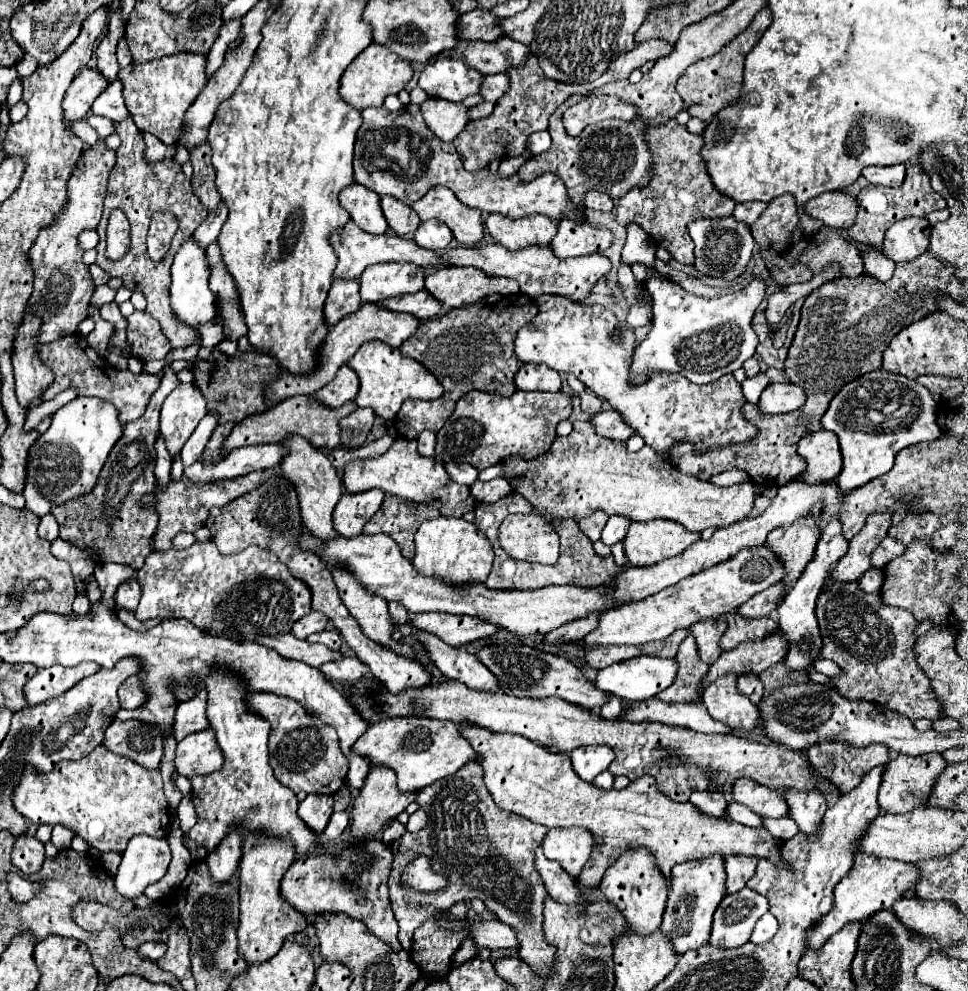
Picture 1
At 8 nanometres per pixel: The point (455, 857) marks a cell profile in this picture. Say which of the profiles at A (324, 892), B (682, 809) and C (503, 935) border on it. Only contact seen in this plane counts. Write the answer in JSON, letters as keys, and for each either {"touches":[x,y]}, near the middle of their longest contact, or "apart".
{"A":{"touches":[389,899]},"B":{"touches":[505,809]},"C":{"touches":[511,928]}}

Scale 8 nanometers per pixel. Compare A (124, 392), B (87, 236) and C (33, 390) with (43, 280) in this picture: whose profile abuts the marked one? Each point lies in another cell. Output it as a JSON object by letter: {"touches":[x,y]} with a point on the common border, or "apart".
{"A":{"touches":[57,339]},"B":{"touches":[78,236]},"C":{"touches":[41,323]}}

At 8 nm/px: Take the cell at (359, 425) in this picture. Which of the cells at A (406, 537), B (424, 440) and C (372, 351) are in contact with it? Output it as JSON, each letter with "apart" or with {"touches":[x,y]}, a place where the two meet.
{"A":"apart","B":"apart","C":{"touches":[369,408]}}

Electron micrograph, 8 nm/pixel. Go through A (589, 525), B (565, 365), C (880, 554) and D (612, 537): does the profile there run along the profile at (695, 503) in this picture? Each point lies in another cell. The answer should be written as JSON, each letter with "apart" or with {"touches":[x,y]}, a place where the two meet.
{"A":{"touches":[593,513]},"B":{"touches":[658,454]},"C":"apart","D":{"touches":[621,515]}}

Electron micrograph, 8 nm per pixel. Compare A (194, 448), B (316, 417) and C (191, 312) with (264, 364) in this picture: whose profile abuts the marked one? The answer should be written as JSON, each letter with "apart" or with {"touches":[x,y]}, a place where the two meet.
{"A":{"touches":[219,414]},"B":{"touches":[254,414]},"C":"apart"}

